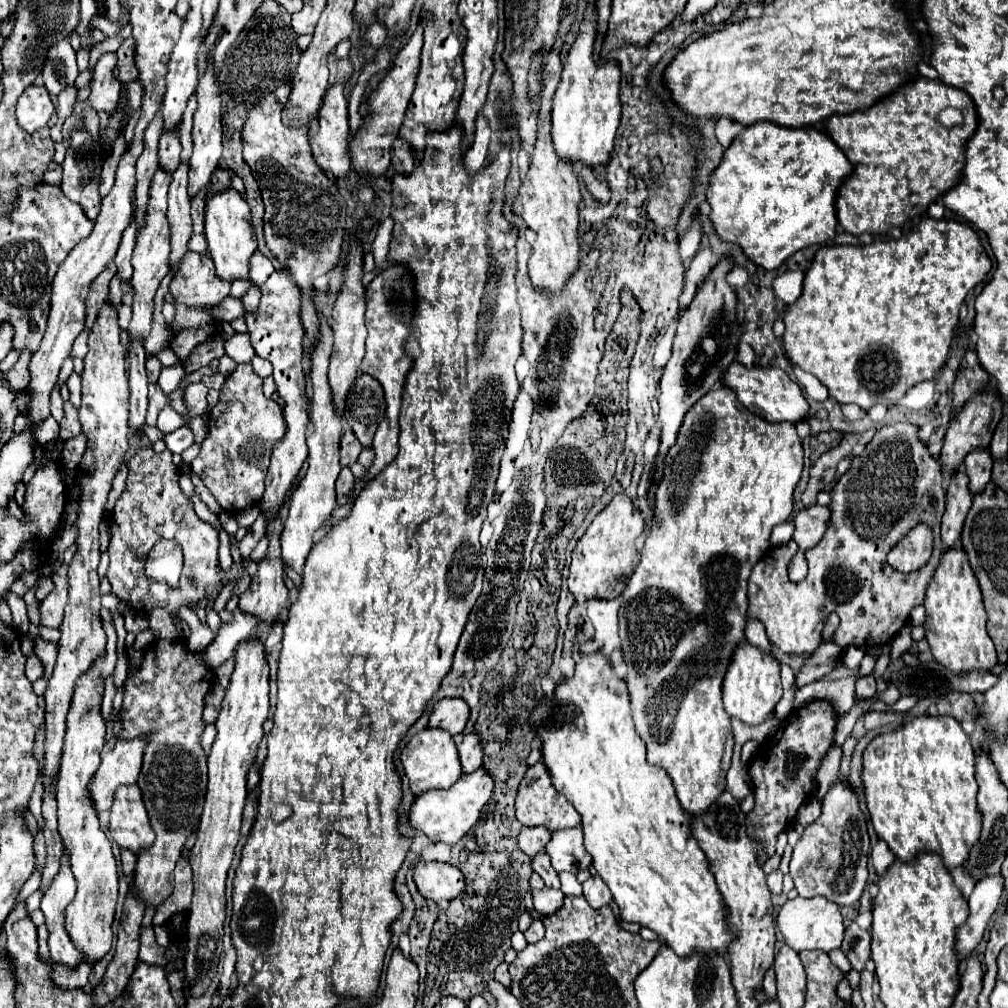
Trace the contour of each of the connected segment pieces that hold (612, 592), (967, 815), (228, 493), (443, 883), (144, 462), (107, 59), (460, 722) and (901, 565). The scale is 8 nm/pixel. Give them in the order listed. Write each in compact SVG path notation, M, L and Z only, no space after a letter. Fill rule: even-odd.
M625 493L615 495L613 501L593 519L587 533L577 541L573 549L567 579L569 591L575 597L585 599L617 599L633 571L633 563L639 553L637 543L643 531L645 521L639 507Z
M915 717L901 729L875 737L863 753L863 783L873 829L899 861L909 863L919 853L937 853L947 869L965 865L969 849L981 835L981 811L977 809L975 753L971 739L953 717Z
M241 363L227 375L219 391L219 401L209 413L207 439L201 445L199 457L191 463L191 469L225 511L243 511L263 497L269 457L273 445L285 437L285 429L283 407L263 395L263 379L253 373L249 363Z
M419 861L413 869L413 879L419 893L435 903L447 903L465 889L463 873L451 863Z
M141 447L127 465L129 475L125 481L125 491L117 499L111 519L111 543L109 543L109 569L107 577L113 587L113 595L125 601L133 613L149 615L155 607L169 611L175 623L181 621L179 609L191 603L211 599L213 593L223 589L223 569L219 563L219 531L209 523L201 521L191 501L183 495L179 487L179 467L171 461L171 451L155 453L151 447ZM159 539L173 539L183 547L185 553L185 573L177 589L167 589L163 583L153 583L145 577L145 553Z
M103 53L95 65L95 77L91 81L91 93L89 93L89 105L99 113L113 113L119 105L119 91L121 83L113 75L113 67L117 63L117 57L113 53Z
M443 699L443 701L439 701L435 705L431 717L429 717L431 727L445 729L451 735L463 733L467 721L469 721L469 705L465 705L465 701L461 701L461 699Z
M919 523L915 525L887 555L887 563L901 573L911 573L921 569L933 549L933 531L929 525Z

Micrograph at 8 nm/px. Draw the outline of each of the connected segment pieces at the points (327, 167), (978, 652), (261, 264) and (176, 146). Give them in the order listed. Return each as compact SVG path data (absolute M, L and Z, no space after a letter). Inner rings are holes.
M343 83L333 85L325 99L323 99L323 107L319 111L319 119L317 119L317 131L311 139L311 151L313 157L317 161L317 165L321 167L323 173L327 173L333 179L341 179L349 173L351 163L347 157L347 141L349 141L349 121L347 121L347 99L343 95Z
M961 547L943 553L923 605L927 609L925 639L929 641L933 657L941 665L957 675L969 671L991 671L997 665L997 651L987 633L987 613L983 609L981 589Z
M255 251L253 257L249 259L249 277L251 277L251 283L253 285L263 285L273 271L275 271L273 263L265 255Z
M171 131L165 133L159 141L159 167L167 173L173 173L173 169L177 169L179 165L179 155L181 155L181 143L179 143L179 131Z

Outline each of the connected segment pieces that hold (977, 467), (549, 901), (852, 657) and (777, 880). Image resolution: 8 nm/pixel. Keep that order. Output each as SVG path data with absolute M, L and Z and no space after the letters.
M975 449L973 453L969 453L969 457L965 457L963 465L965 465L965 473L969 477L971 495L985 489L985 485L991 481L991 465L993 465L989 451Z
M541 889L541 891L533 891L533 903L535 909L539 913L553 913L561 907L563 901L563 893L561 891L553 891L553 889Z
M845 647L845 651L843 651L843 661L841 661L841 663L843 663L847 669L857 669L859 663L861 663L861 659L863 659L863 655L865 655L865 651L859 649L859 647Z
M773 871L767 875L767 885L771 889L771 893L781 893L783 891L783 873L781 871Z

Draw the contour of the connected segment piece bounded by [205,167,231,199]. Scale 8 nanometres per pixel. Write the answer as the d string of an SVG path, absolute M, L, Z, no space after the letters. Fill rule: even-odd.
M217 169L211 177L211 183L209 183L209 191L207 191L207 197L209 199L211 195L219 193L219 191L225 191L225 189L231 189L231 169Z

